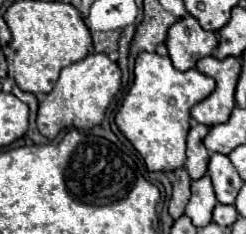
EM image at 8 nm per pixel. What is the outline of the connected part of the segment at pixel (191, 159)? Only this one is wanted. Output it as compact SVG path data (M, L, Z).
M191 122L191 130L187 136L187 162L185 162L185 170L189 172L191 180L199 180L207 174L209 152L203 146L203 140L207 134L209 134L207 126L199 122Z

